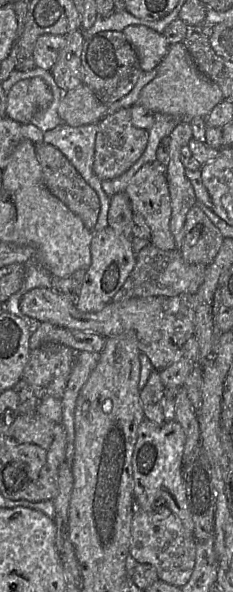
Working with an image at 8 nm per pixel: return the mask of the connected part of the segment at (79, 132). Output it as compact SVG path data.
M61 123L44 133L44 142L58 148L83 179L97 192L101 208L93 231L100 231L108 226L108 212L111 202L111 197L102 188L102 181L93 171L98 124L72 127Z

